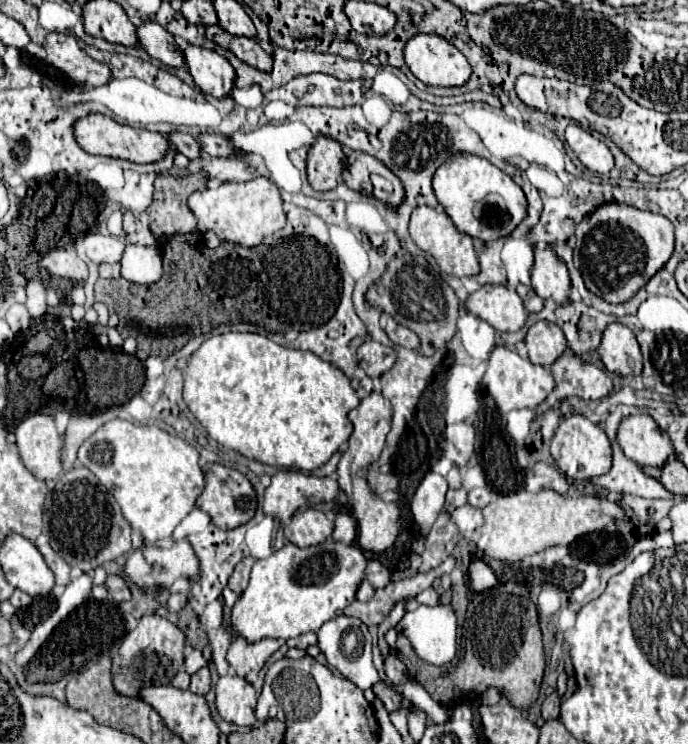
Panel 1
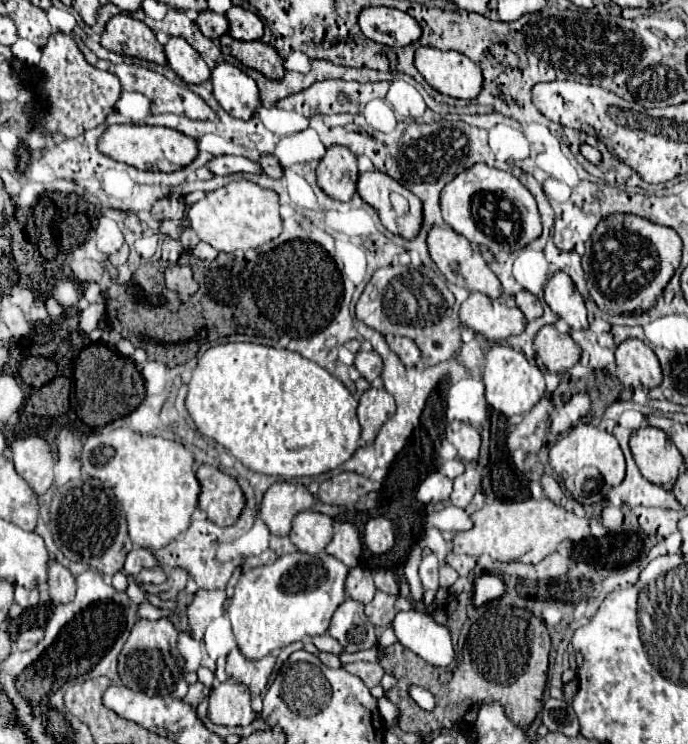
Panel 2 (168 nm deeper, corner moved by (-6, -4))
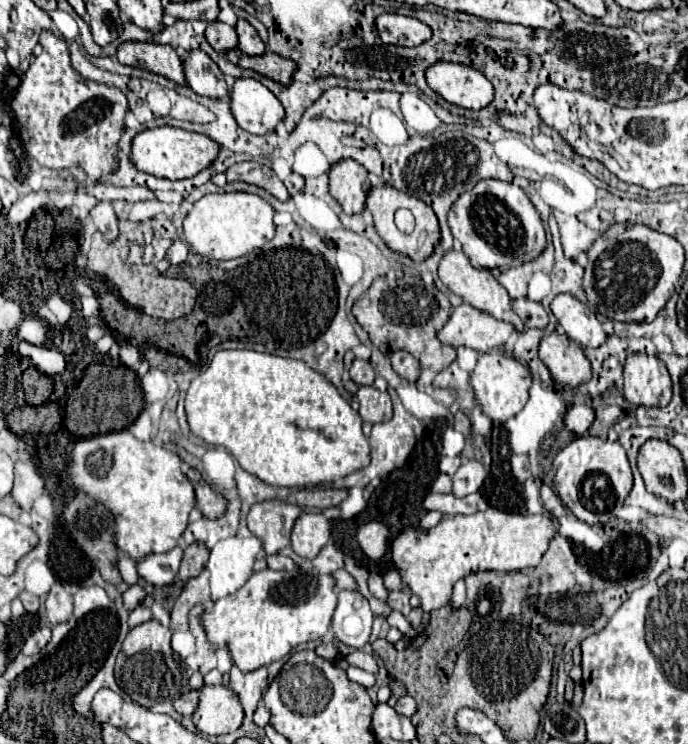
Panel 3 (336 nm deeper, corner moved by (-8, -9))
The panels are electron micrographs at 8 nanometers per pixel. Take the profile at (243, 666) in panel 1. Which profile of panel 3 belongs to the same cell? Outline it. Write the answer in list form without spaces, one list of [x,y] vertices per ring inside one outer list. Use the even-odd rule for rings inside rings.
[[[232,666],[230,688],[238,694],[242,706],[244,706],[246,720],[252,720],[252,714],[254,714],[258,702],[262,700],[262,694],[268,688],[268,670],[258,668],[252,672],[242,672],[236,666]]]

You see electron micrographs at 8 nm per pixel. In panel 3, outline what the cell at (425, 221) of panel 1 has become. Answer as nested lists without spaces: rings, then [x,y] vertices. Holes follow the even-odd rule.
[[[452,248],[448,250],[440,264],[438,264],[438,276],[440,280],[448,286],[450,292],[462,296],[464,302],[472,304],[474,308],[482,310],[482,312],[488,312],[492,314],[494,318],[498,320],[504,320],[504,322],[510,322],[516,326],[516,330],[522,330],[522,320],[518,318],[518,314],[512,310],[512,304],[510,304],[510,296],[506,292],[504,286],[500,286],[500,282],[492,276],[492,272],[488,268],[474,268],[468,260],[468,256],[460,250],[460,248]]]

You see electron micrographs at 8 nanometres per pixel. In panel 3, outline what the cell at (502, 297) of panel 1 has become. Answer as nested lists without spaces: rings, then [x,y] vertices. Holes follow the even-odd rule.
[[[464,302],[454,310],[438,336],[444,344],[468,346],[478,352],[488,352],[502,348],[512,332],[512,324],[496,320],[494,316]]]

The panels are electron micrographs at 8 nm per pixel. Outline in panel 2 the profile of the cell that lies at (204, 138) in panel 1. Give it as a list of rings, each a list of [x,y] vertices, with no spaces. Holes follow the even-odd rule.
[[[264,155],[258,163],[260,163],[262,171],[268,177],[272,177],[272,179],[280,179],[282,177],[282,165],[280,165],[280,161],[274,155]]]

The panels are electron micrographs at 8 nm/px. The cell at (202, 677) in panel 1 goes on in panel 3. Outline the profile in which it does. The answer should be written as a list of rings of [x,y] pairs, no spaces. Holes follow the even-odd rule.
[[[190,690],[182,694],[178,700],[174,700],[174,710],[182,716],[192,716],[198,708],[198,700],[200,700],[200,690]]]

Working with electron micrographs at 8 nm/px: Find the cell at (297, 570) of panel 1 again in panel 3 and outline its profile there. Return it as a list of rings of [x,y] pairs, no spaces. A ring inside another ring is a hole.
[[[266,568],[254,572],[236,594],[216,600],[214,610],[210,614],[202,614],[202,626],[212,644],[228,644],[234,664],[240,670],[250,672],[286,656],[298,644],[326,636],[336,600],[336,582],[332,574],[318,574],[314,568],[296,568],[292,572],[274,572]]]

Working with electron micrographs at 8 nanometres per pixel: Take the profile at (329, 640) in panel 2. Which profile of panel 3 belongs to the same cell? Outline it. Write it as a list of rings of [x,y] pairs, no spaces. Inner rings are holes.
[[[354,650],[354,652],[350,652],[348,656],[344,656],[346,660],[348,660],[348,664],[352,664],[352,666],[356,666],[356,668],[362,668],[362,670],[366,670],[366,672],[376,672],[378,670],[378,666],[376,666],[376,660],[370,656],[370,654],[366,654],[366,652],[362,652],[362,650]]]

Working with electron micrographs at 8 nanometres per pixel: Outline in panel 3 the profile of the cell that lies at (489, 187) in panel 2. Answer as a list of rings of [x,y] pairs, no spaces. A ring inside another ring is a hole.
[[[480,180],[472,190],[464,192],[448,212],[448,224],[454,240],[474,266],[510,268],[536,258],[546,248],[544,224],[520,186],[502,180]]]

